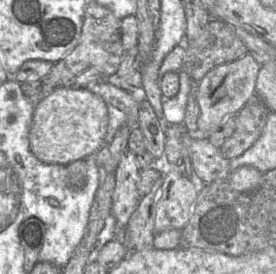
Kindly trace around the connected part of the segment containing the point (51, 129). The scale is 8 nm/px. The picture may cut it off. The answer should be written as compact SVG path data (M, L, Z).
M58 87L35 107L29 131L30 150L43 163L67 165L95 154L105 143L108 110L98 95L81 87Z

